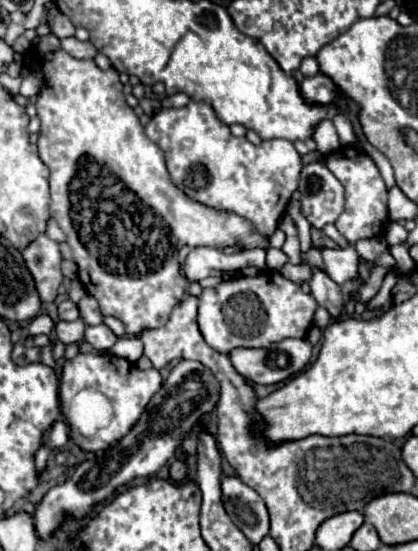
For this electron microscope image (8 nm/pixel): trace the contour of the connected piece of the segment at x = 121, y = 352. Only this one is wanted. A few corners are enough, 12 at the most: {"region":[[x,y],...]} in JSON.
{"region":[[120,337],[112,353],[136,363],[144,347],[138,337]]}

